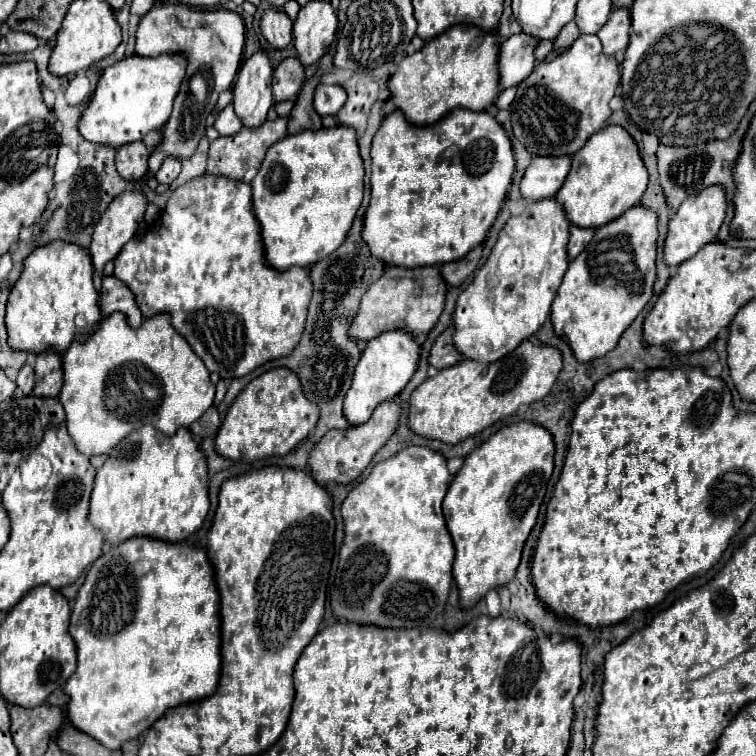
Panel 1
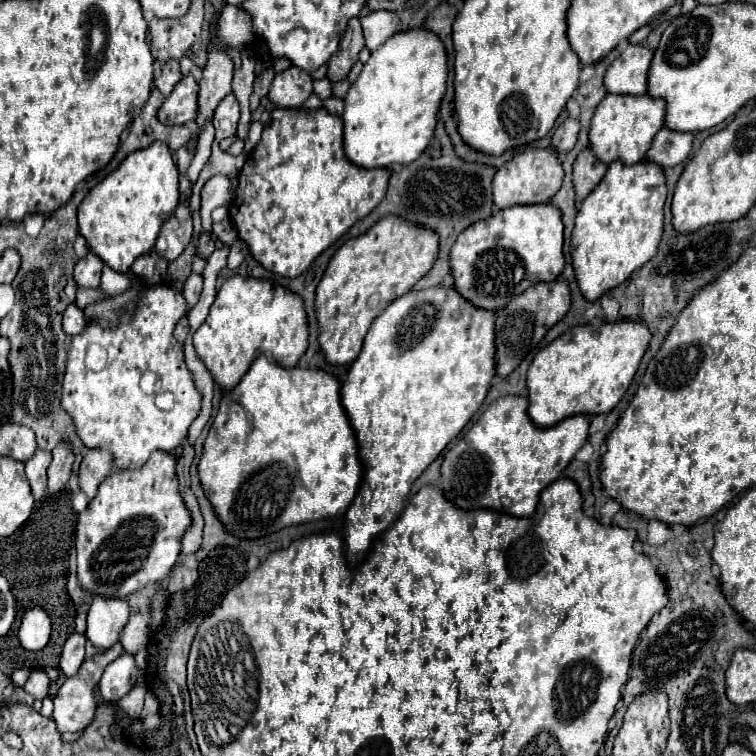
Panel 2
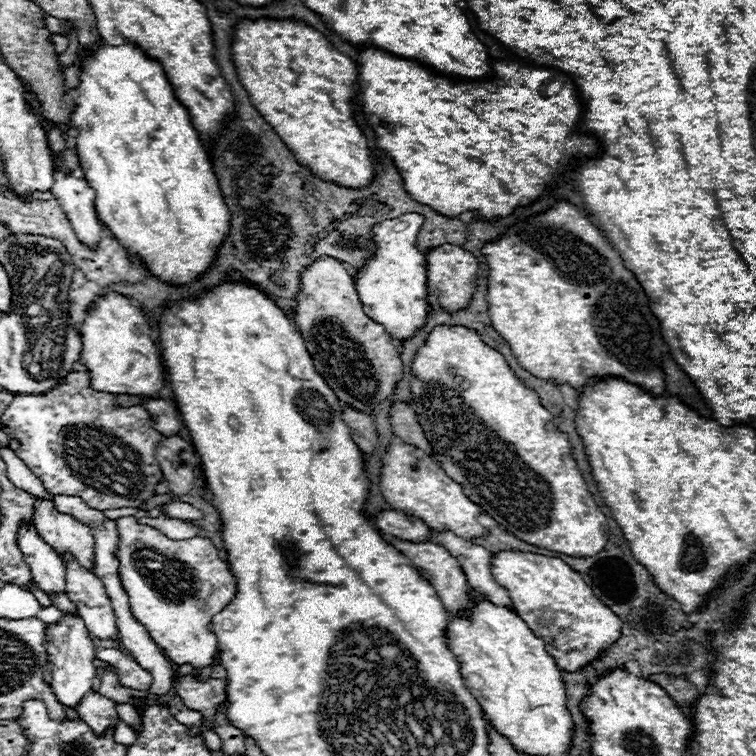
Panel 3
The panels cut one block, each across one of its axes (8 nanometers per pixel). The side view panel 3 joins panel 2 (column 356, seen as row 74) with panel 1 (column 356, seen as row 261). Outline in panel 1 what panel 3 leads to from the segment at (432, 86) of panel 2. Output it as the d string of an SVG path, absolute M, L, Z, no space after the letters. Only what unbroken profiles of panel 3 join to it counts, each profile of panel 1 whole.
M344 126L290 134L268 148L260 172L250 184L254 214L262 228L262 242L270 266L278 270L288 270L292 266L310 266L340 248L362 202L362 178L364 166L358 154L356 130L346 130Z

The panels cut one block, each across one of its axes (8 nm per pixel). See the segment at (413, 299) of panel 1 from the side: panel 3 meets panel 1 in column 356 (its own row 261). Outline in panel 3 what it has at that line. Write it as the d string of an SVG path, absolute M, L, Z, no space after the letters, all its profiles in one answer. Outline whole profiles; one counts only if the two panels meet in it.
M320 256L318 260L314 260L308 268L304 268L300 272L300 288L296 294L294 322L314 360L316 372L324 376L328 386L334 390L334 394L342 402L370 414L380 402L390 398L396 382L402 378L400 352L392 344L384 326L364 314L362 302L360 302L356 286L354 286L354 278L348 274L348 270L344 268L344 264L340 260L336 260L332 256Z

